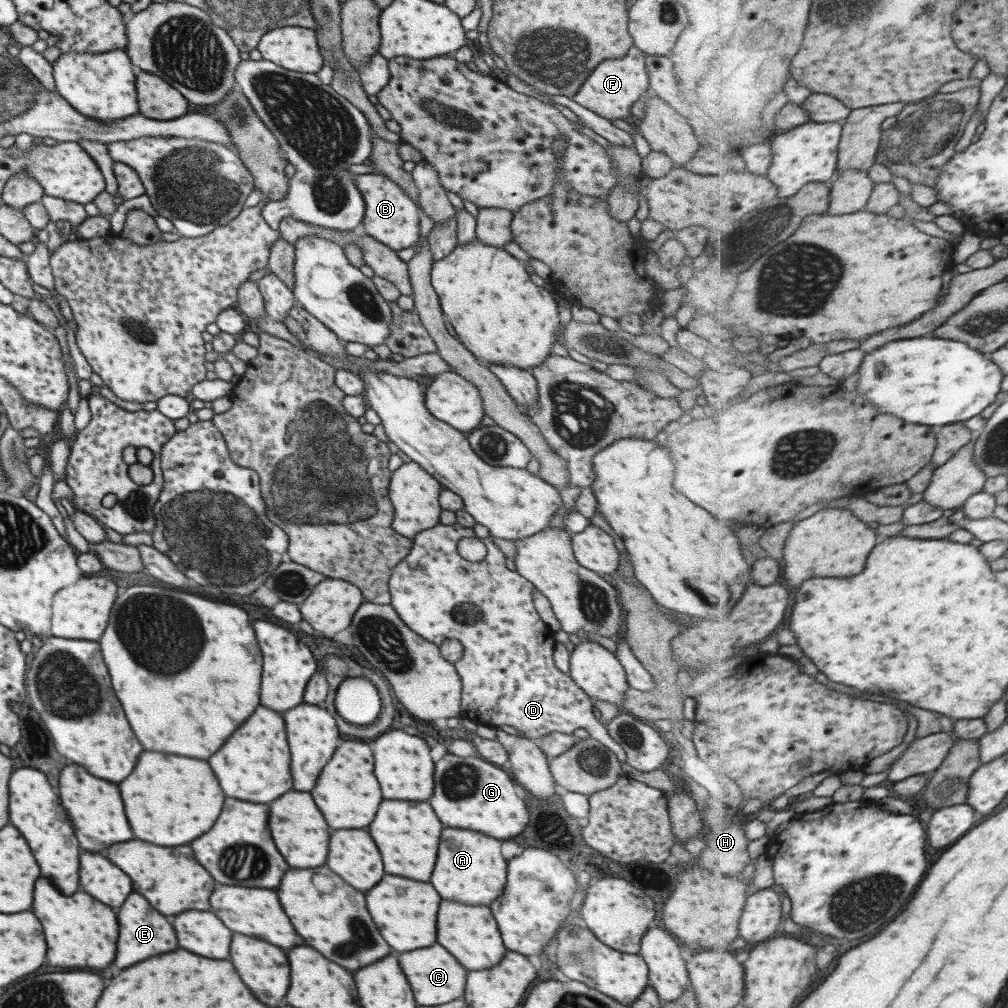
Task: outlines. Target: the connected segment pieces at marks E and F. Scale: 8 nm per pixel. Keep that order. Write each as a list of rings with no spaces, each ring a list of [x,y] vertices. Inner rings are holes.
[[[131,892],[127,896],[127,900],[121,904],[119,912],[117,912],[117,924],[119,924],[119,938],[117,938],[117,952],[115,952],[115,966],[119,970],[133,966],[149,956],[161,954],[161,952],[169,952],[177,948],[177,938],[173,934],[171,924],[159,914],[155,912],[145,898],[141,898],[139,894]]]
[[[632,47],[623,55],[623,58],[609,58],[597,64],[597,68],[589,74],[577,93],[570,99],[585,110],[606,118],[608,121],[615,118],[631,121],[631,106],[647,91],[649,91],[649,86],[644,55],[637,48]]]

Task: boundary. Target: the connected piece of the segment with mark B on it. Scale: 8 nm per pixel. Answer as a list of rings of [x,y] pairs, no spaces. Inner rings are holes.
[[[379,173],[355,175],[353,184],[364,200],[364,215],[359,228],[361,232],[394,251],[417,244],[419,208],[400,186]]]

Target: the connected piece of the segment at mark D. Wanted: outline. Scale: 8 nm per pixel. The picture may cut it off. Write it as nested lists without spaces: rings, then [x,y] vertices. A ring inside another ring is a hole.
[[[456,522],[451,525],[441,525],[437,524],[431,528],[426,528],[421,532],[418,532],[411,542],[411,548],[409,552],[405,555],[403,560],[400,560],[392,569],[389,576],[389,594],[390,605],[393,610],[399,615],[399,618],[415,632],[419,634],[421,638],[433,642],[435,646],[439,646],[444,640],[456,640],[460,647],[462,648],[462,654],[459,660],[454,662],[454,669],[456,673],[460,676],[460,683],[462,684],[460,690],[460,714],[461,718],[469,718],[477,724],[490,725],[493,727],[498,727],[501,724],[505,726],[511,726],[515,730],[521,732],[522,736],[525,738],[539,738],[540,736],[549,734],[549,732],[561,732],[563,734],[571,735],[573,730],[577,728],[583,728],[586,730],[591,738],[598,740],[604,747],[607,747],[614,755],[617,761],[626,762],[626,756],[624,750],[615,742],[606,731],[606,728],[601,725],[600,721],[595,719],[593,713],[591,713],[591,701],[590,698],[579,688],[567,674],[563,674],[555,665],[552,659],[552,653],[554,652],[554,639],[553,632],[549,627],[541,621],[539,615],[533,607],[533,600],[531,599],[531,593],[534,592],[534,586],[528,581],[523,579],[517,571],[511,571],[505,566],[505,557],[503,553],[497,549],[495,544],[491,542],[489,538],[481,538],[480,541],[486,548],[485,557],[478,562],[469,562],[464,560],[455,549],[457,541],[462,538],[474,538],[475,534],[472,528],[463,528]]]

